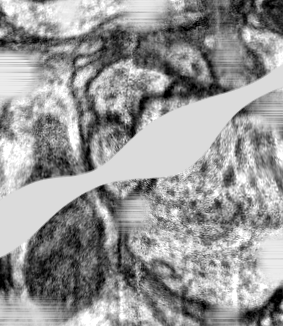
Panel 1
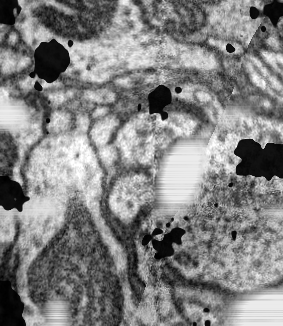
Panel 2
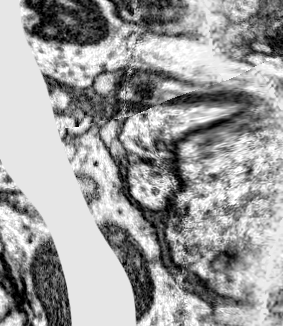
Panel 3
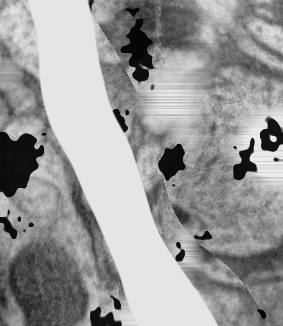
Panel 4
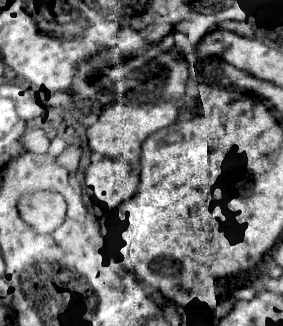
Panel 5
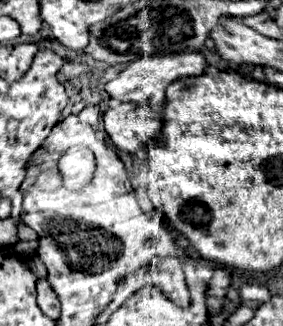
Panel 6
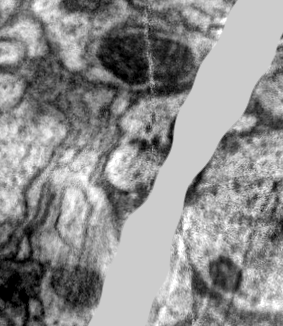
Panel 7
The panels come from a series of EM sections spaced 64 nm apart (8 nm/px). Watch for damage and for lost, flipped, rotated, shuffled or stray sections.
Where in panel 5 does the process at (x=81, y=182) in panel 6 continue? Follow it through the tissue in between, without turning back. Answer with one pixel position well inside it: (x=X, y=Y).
(x=45, y=212)

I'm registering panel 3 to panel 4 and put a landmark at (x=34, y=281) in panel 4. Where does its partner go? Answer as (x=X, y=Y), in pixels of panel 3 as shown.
(x=51, y=285)

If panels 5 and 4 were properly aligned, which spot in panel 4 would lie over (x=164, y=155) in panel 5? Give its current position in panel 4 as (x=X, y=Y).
(x=204, y=95)

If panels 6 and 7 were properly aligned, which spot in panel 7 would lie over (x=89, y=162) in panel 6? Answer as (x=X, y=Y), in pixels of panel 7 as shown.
(x=79, y=197)

